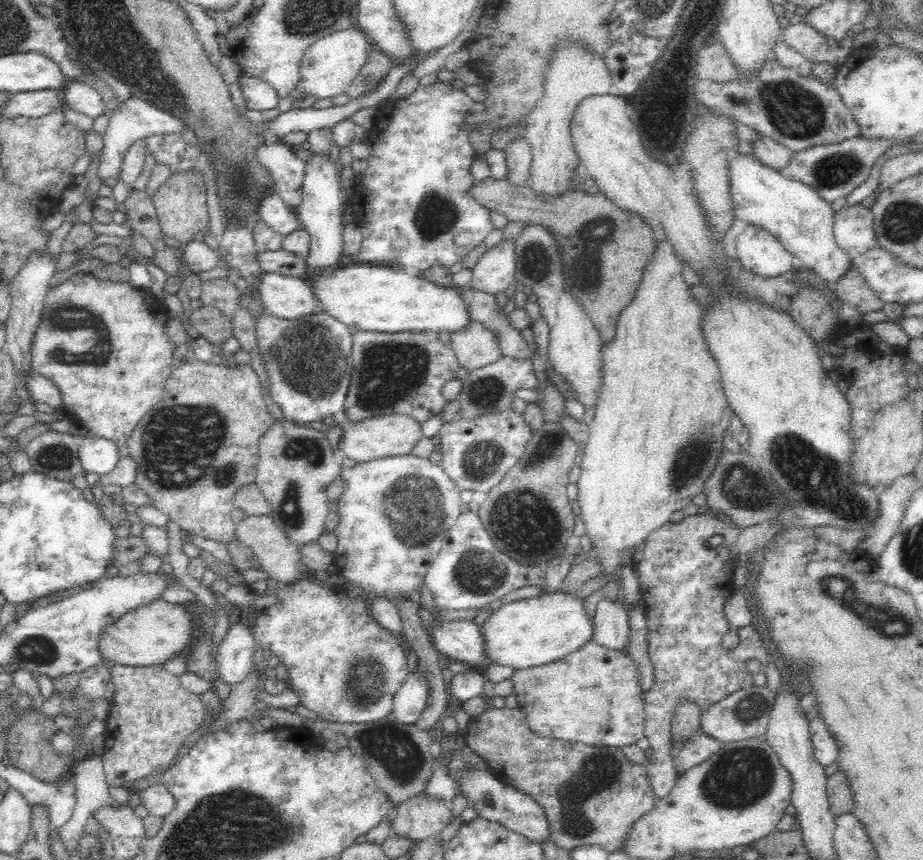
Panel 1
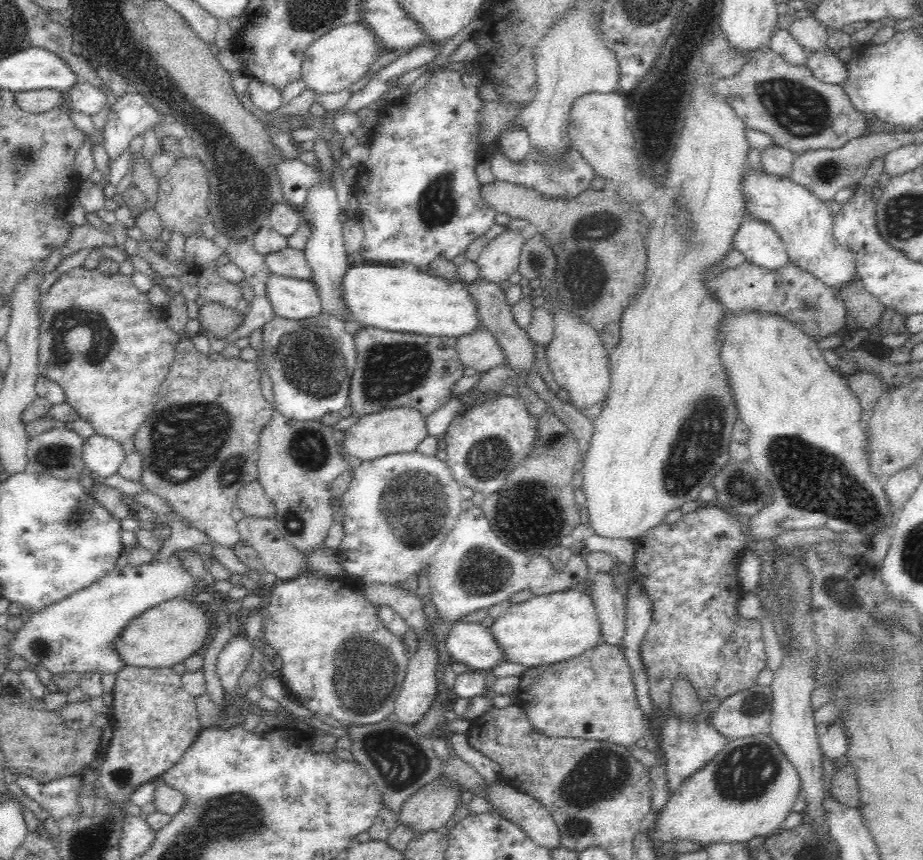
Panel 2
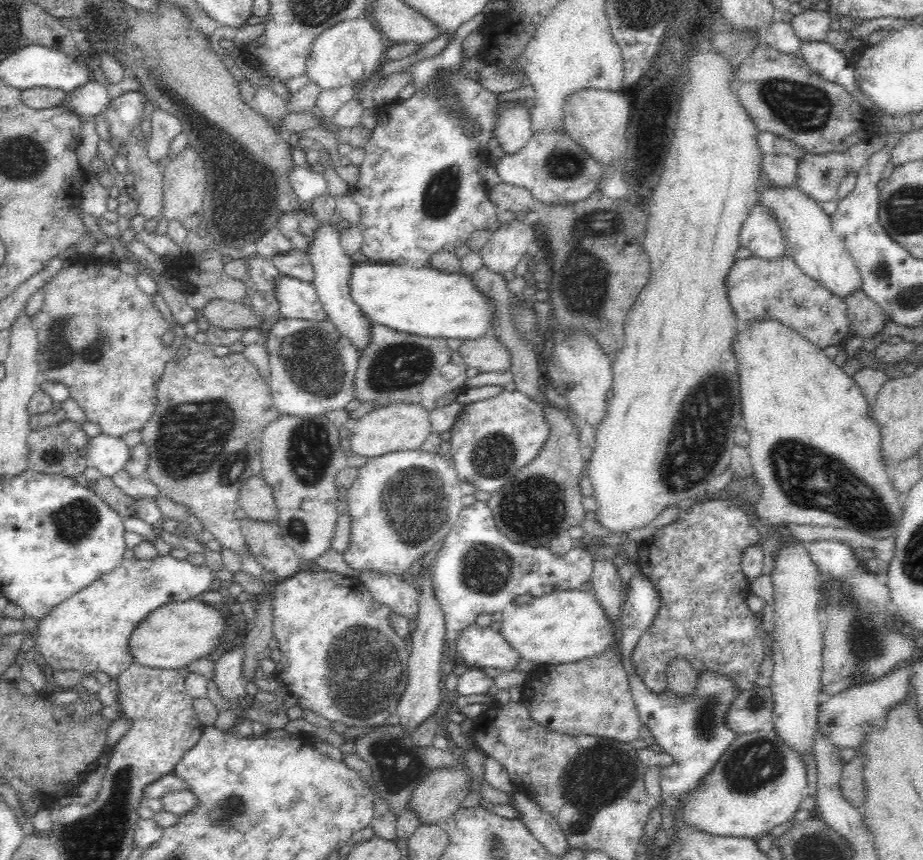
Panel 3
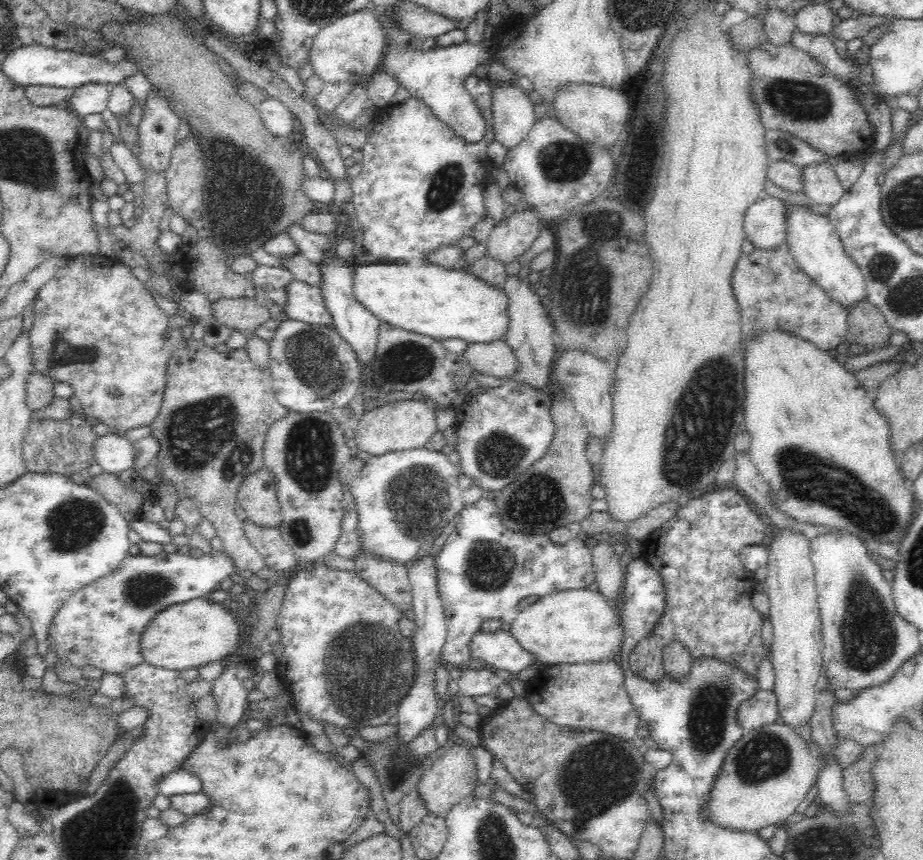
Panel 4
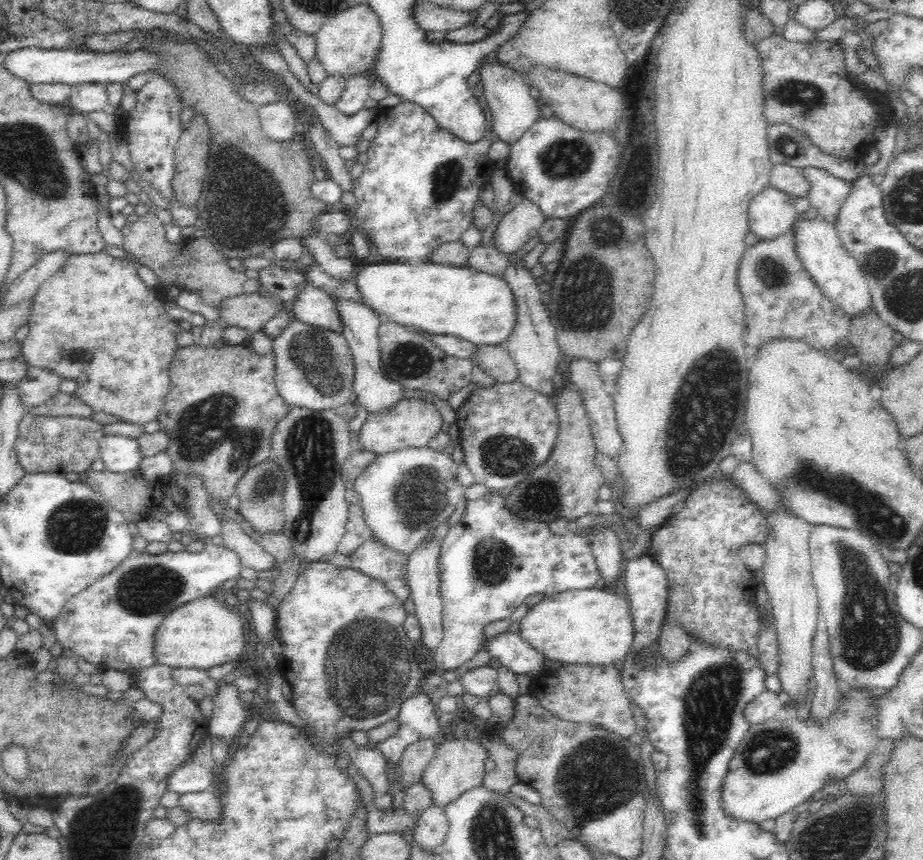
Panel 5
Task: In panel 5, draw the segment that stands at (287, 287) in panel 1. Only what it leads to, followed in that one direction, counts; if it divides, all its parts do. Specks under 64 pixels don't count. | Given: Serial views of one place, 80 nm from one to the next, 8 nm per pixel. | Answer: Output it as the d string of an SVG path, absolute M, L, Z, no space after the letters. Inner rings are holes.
M310 283L298 286L292 304L295 319L312 326L320 326L334 332L342 332L340 317L334 309L334 301L327 291Z

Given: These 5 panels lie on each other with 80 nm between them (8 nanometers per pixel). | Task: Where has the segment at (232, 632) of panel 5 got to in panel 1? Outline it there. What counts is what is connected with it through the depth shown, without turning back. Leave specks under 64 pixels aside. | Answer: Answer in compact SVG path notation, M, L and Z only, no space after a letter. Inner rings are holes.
M161 599L145 603L116 618L112 624L104 626L98 636L98 651L102 661L112 661L114 665L148 666L170 660L192 642L194 620L189 606L183 603L168 604Z

